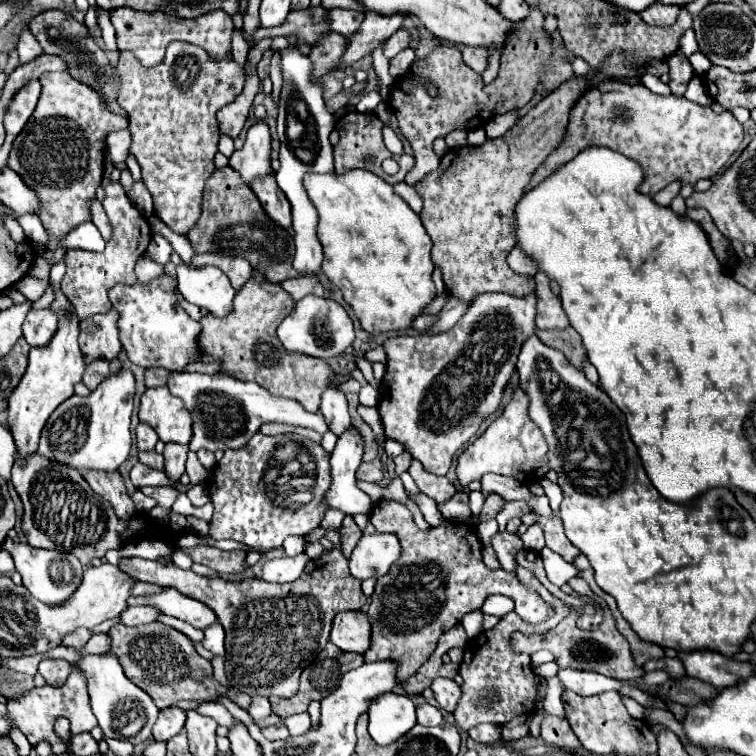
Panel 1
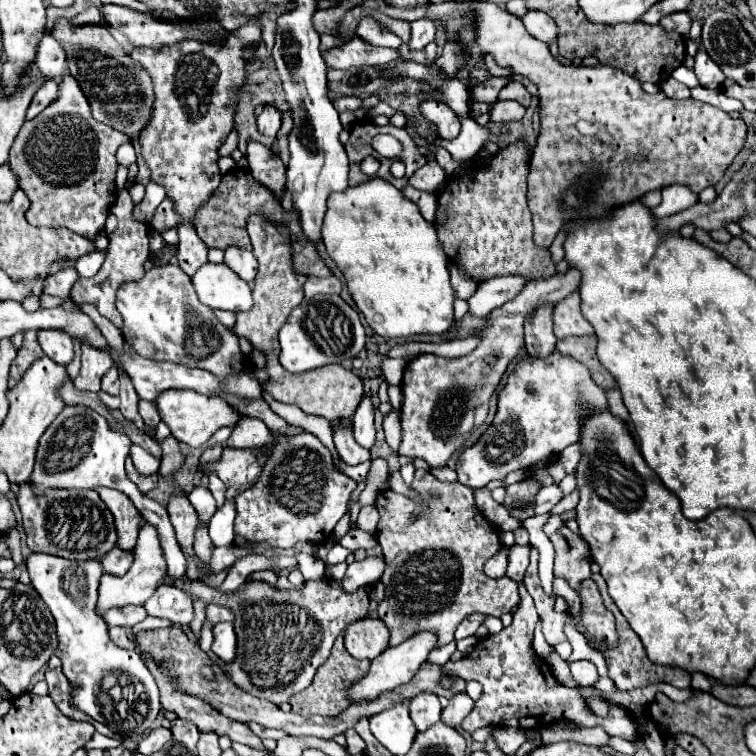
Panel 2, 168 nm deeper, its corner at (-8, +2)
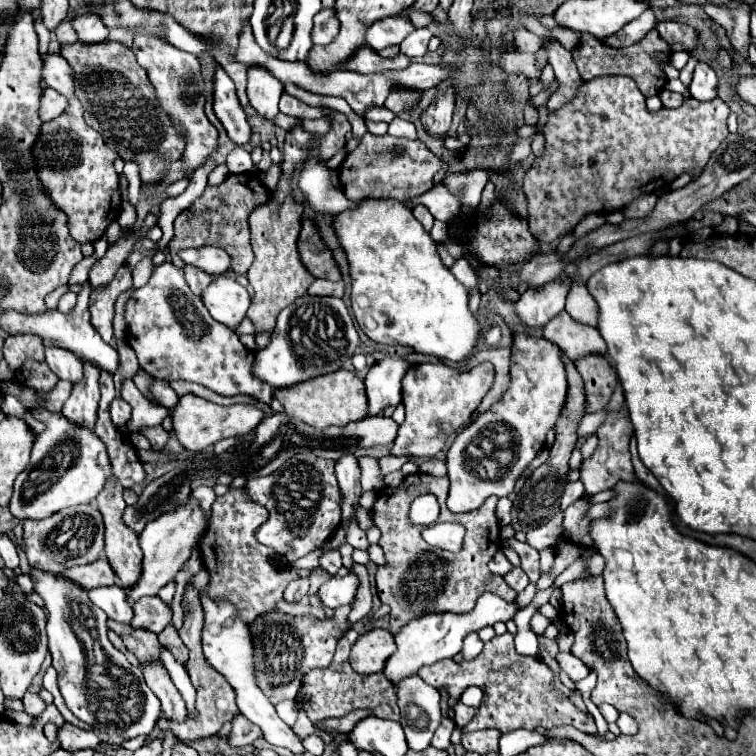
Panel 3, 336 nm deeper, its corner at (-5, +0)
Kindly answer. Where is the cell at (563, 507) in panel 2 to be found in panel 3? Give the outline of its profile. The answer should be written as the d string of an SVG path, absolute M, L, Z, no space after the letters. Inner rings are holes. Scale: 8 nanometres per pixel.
M623 409L611 411L595 435L599 439L599 445L595 453L589 459L583 459L581 463L581 481L585 485L587 495L595 495L599 491L613 489L617 481L635 481L637 477L631 465L631 455L629 455L629 441L633 437L633 425L629 421L629 415Z

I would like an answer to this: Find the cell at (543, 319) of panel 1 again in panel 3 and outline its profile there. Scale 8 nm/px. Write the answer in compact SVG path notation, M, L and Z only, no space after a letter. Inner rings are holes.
M565 311L553 317L543 327L543 337L559 345L561 351L571 361L577 361L585 355L607 355L607 345L599 335L599 331L593 327L575 323Z

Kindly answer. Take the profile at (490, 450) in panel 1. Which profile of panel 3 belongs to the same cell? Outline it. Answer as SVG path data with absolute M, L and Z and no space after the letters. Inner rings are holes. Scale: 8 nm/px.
M519 333L515 335L513 343L513 357L511 357L511 385L501 397L499 403L495 403L487 413L479 415L477 421L467 425L453 441L451 449L447 451L447 475L451 481L449 487L449 497L447 497L447 507L453 513L467 513L479 509L487 497L497 495L497 497L507 497L521 473L529 467L529 463L535 459L535 455L543 449L545 437L549 429L555 427L557 415L561 413L561 403L565 403L565 365L561 361L561 351L557 345L543 337L535 337L531 333ZM487 441L493 443L491 455L501 455L501 461L491 461L487 457Z

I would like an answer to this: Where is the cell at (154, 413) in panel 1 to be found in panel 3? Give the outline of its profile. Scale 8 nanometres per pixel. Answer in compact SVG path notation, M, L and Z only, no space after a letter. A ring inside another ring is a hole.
M195 395L181 397L179 403L173 409L173 415L171 415L177 439L189 451L203 451L205 447L211 447L211 445L215 445L221 439L247 435L247 433L255 431L255 427L261 423L263 417L265 417L265 413L259 407L255 407L255 405L239 403L239 405L221 407L221 405L215 405L215 403L205 401L201 397L195 397Z

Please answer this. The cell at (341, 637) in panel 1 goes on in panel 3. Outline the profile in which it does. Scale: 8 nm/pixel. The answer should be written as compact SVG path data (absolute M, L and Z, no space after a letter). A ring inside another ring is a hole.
M371 629L369 633L361 635L351 651L351 667L359 675L381 673L385 669L387 659L395 653L393 635L385 629Z

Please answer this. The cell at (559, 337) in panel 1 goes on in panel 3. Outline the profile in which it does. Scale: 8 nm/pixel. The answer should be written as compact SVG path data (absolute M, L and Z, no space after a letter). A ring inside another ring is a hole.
M597 355L581 357L579 361L575 361L575 367L585 381L585 397L587 397L585 413L601 411L609 403L611 393L617 385L615 369L609 365L605 357Z

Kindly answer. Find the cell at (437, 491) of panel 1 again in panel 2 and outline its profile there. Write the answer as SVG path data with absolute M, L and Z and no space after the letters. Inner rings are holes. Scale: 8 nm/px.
M416 469L412 489L420 491L424 501L430 501L428 509L422 503L414 503L408 501L408 497L396 495L394 491L382 491L376 499L376 509L380 513L376 539L382 545L384 557L388 559L386 571L380 579L386 585L386 597L378 603L378 617L386 623L390 631L390 647L400 645L408 637L422 631L432 631L438 637L436 647L442 647L454 639L456 627L468 615L484 613L500 617L518 607L518 583L508 577L492 579L484 575L484 563L502 547L502 543L500 531L478 511L470 487L460 483L438 481L430 471Z

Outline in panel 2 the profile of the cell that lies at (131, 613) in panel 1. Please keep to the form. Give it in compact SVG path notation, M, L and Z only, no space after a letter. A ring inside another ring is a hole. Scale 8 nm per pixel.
M128 605L122 609L112 609L108 613L104 613L104 621L108 625L120 625L120 627L134 627L136 623L144 621L146 617L146 609L144 607L136 607L136 605Z

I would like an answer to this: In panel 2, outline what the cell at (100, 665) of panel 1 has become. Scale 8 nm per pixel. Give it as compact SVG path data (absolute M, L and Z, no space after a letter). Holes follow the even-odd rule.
M30 553L30 557L26 559L26 567L32 579L32 587L44 599L44 603L48 605L48 609L52 611L56 619L56 631L58 631L58 641L60 641L56 655L62 659L64 675L74 685L72 703L78 709L82 709L86 715L90 715L94 721L104 723L106 719L102 715L102 705L98 701L102 679L112 673L114 675L126 673L130 677L136 677L144 685L144 691L150 701L148 703L150 713L152 717L156 717L160 713L158 687L144 659L136 651L116 647L108 637L108 627L104 619L98 617L96 613L96 599L98 599L96 589L98 589L98 581L102 575L102 563L96 559L72 561L72 559L64 559L64 557L56 557L48 553ZM106 667L114 667L114 669L106 671Z

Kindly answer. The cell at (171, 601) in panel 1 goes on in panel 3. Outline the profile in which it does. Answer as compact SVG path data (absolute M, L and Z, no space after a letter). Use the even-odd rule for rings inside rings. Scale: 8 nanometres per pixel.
M141 597L137 603L133 603L133 629L145 629L153 633L161 633L165 625L171 623L171 609L161 603L159 597Z

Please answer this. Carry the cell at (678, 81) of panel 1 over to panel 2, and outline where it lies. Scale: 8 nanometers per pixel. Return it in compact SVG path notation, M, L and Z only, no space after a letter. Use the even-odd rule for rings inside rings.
M668 79L660 85L660 89L668 95L668 97L674 97L674 99L688 99L690 97L690 89L674 79Z

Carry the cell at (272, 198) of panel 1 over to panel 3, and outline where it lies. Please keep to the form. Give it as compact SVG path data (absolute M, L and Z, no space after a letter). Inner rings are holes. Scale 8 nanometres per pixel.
M217 67L213 75L213 111L233 143L245 145L251 139L251 127L245 119L243 107L239 105L235 85L223 67Z

